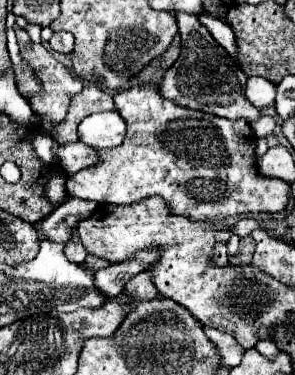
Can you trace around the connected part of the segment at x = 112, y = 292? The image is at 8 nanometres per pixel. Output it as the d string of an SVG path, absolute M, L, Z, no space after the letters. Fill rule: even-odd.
M147 250L145 254L137 254L137 258L131 258L129 262L111 264L103 270L97 270L95 272L97 290L107 298L117 298L123 292L125 280L129 280L131 276L145 270L151 262L155 262L157 254L159 254L159 250Z

